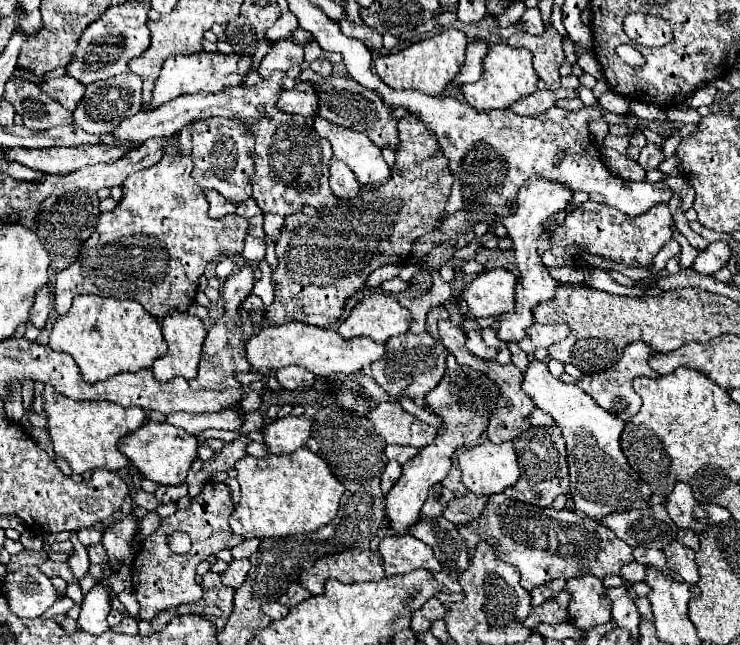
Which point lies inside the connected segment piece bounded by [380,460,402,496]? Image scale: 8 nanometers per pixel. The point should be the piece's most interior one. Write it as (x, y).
(393, 470)

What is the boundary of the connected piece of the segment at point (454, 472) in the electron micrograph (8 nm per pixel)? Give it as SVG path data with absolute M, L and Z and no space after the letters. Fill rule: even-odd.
M454 460L448 476L442 480L442 486L446 486L452 494L464 494L466 492L466 486L460 482L460 468L458 468L456 460Z

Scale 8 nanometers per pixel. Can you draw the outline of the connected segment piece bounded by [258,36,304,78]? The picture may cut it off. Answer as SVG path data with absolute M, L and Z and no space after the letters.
M288 36L274 42L274 46L268 50L258 70L262 78L268 78L274 70L288 70L290 66L298 66L302 60L304 48L298 42L294 42L292 36Z

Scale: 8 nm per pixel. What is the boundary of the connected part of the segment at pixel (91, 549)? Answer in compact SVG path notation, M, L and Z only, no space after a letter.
M96 544L96 546L88 546L88 558L92 564L102 564L106 560L106 550L102 544Z

